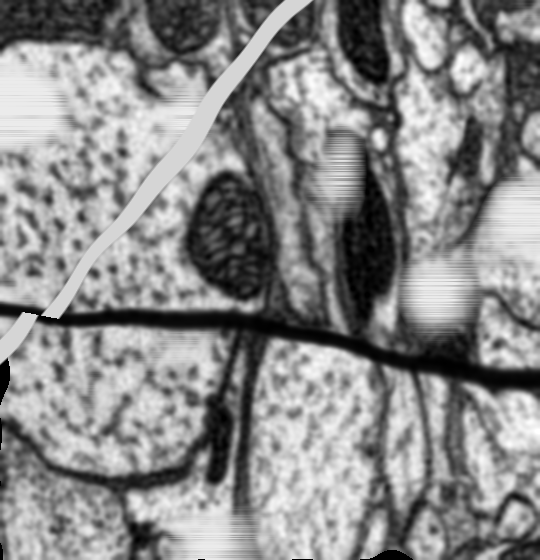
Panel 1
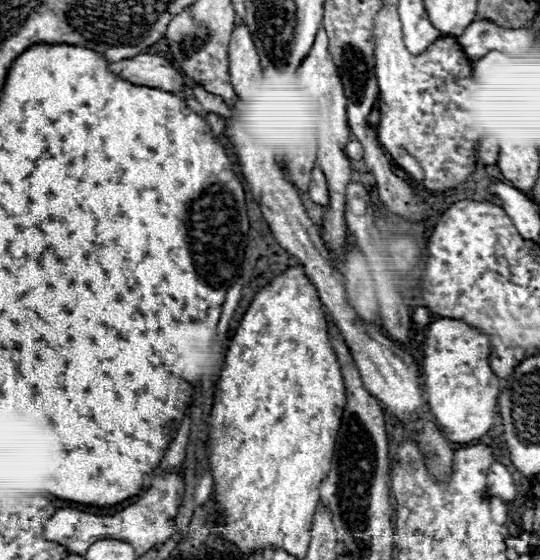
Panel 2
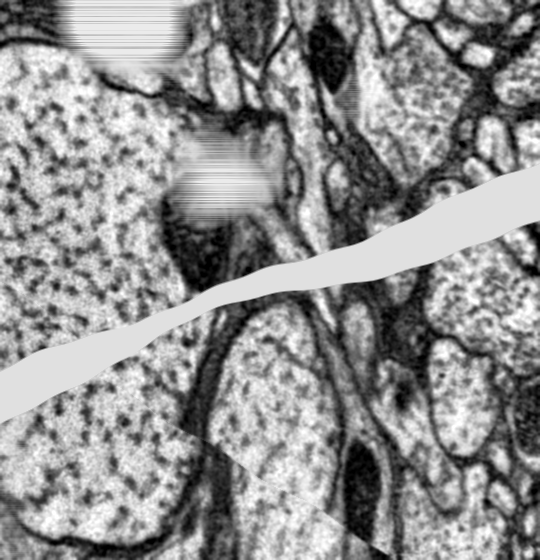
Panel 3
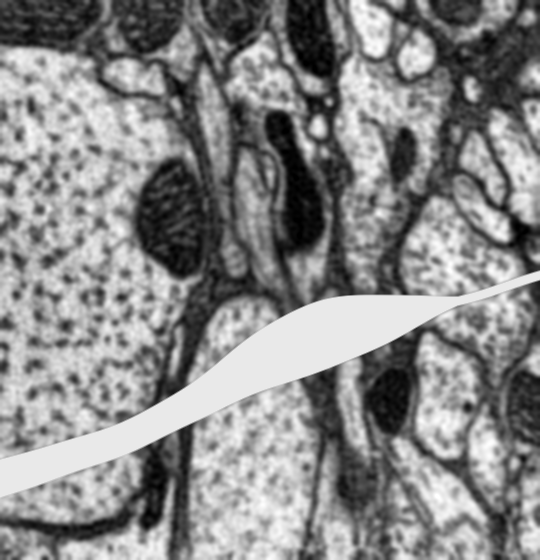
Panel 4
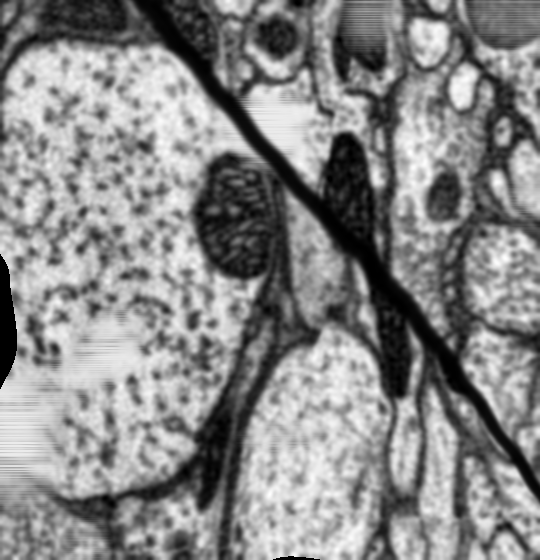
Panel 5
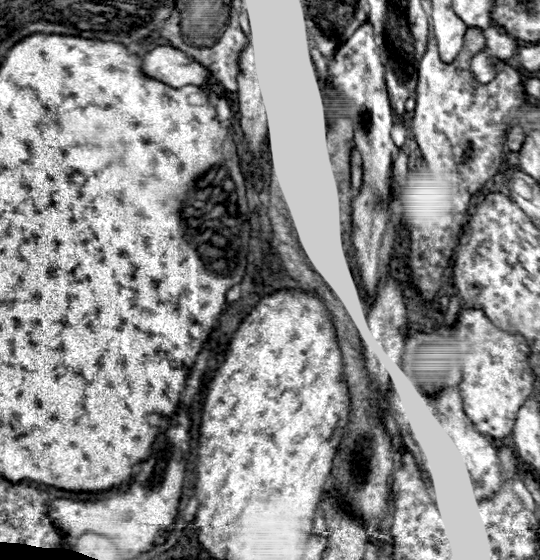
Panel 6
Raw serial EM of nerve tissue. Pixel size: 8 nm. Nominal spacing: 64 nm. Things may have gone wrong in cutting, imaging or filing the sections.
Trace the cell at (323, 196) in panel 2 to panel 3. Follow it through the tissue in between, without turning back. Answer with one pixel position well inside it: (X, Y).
(293, 176)

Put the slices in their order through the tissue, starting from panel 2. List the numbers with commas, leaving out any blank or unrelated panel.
2, 3, 6, 4, 1, 5

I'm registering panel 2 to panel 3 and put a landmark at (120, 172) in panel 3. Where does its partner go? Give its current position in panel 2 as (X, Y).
(137, 166)

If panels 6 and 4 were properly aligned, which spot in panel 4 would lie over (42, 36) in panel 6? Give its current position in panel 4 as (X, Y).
(3, 49)

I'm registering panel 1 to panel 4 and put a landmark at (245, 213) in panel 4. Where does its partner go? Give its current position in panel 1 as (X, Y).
(310, 235)

